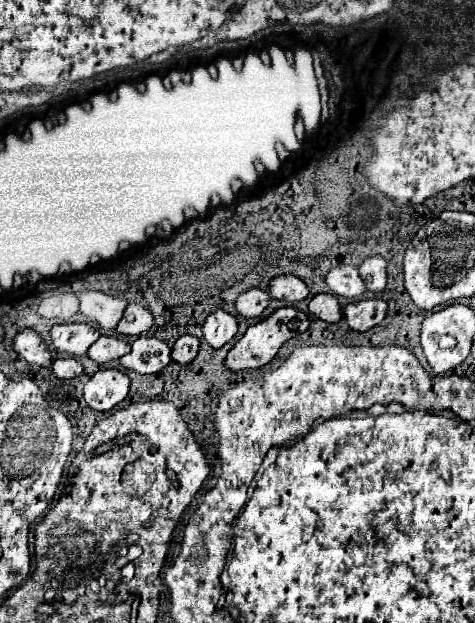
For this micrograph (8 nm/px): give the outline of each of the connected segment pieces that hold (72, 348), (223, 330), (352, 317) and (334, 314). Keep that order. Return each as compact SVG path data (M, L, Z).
M60 324L52 328L52 342L60 352L82 356L100 338L100 332L90 324Z
M216 310L212 312L204 326L202 326L202 332L204 332L204 340L212 346L212 348L222 348L226 342L230 342L236 332L238 332L238 318L224 312L224 310Z
M368 298L368 300L358 300L350 302L344 310L346 322L352 330L356 332L366 332L374 326L378 326L384 316L386 316L386 302L380 298Z
M330 294L314 296L310 300L310 314L324 320L324 322L330 322L330 324L336 324L342 320L340 304L338 304L336 296L330 296Z

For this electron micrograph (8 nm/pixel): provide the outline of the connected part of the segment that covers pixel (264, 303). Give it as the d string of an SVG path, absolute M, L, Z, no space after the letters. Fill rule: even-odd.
M252 288L252 290L248 290L248 292L238 296L236 310L244 318L258 318L268 308L268 302L270 302L268 292Z

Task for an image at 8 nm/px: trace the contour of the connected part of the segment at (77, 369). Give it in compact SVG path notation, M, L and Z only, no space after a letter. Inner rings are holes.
M60 358L60 360L54 360L52 370L54 370L56 376L68 380L68 378L80 376L84 368L82 368L82 364L80 364L78 360L74 360L74 358Z

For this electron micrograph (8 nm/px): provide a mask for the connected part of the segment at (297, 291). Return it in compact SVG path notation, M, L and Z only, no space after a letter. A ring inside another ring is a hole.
M276 276L270 282L270 296L276 300L284 300L284 302L298 302L298 300L306 300L310 296L308 286L304 284L304 280L296 278L296 276Z

